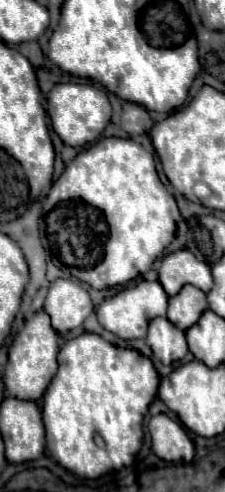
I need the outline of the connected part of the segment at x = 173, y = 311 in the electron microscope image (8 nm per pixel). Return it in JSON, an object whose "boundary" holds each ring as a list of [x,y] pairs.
{"boundary":[[[185,285],[175,297],[169,299],[167,319],[173,325],[179,325],[179,329],[187,331],[191,325],[195,325],[195,321],[199,321],[207,307],[209,305],[205,293],[201,289],[195,289],[193,285]]]}

